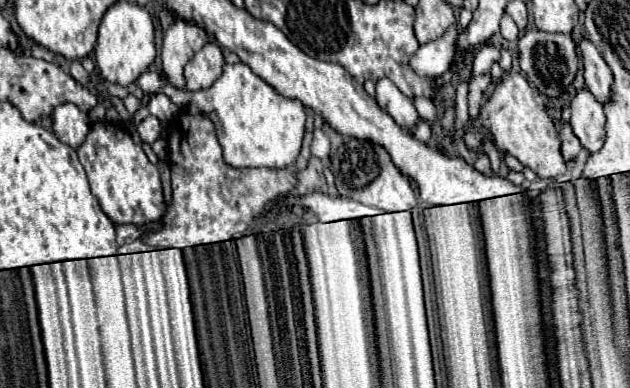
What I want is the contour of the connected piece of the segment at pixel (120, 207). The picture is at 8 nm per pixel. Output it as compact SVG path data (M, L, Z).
M109 122L93 124L87 140L77 150L79 160L85 166L87 180L91 184L91 192L99 198L103 212L115 224L147 224L159 220L167 206L163 198L163 190L157 166L149 162L143 148L131 140L131 136Z

